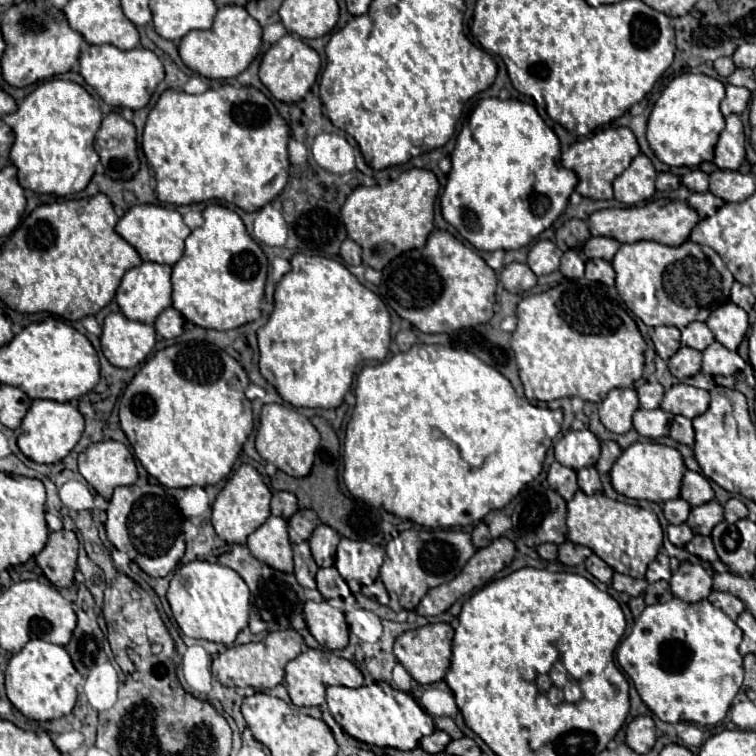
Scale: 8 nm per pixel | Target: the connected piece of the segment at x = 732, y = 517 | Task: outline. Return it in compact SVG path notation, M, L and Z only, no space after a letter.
M729 499L725 503L725 521L737 523L739 519L747 517L747 507L739 499Z

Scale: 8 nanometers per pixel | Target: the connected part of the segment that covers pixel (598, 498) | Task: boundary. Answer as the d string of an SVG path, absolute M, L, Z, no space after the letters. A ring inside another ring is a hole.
M575 493L575 497L567 503L567 531L569 541L589 547L613 571L629 577L643 577L647 565L657 557L659 547L663 545L663 529L653 511L647 511L639 505L613 501L603 493Z

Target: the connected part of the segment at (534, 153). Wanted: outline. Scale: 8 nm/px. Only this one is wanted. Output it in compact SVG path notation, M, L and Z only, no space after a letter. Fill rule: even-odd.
M481 99L457 135L451 161L453 169L441 195L441 213L479 251L529 245L555 223L563 213L563 201L567 207L569 195L577 187L577 175L561 165L557 135L533 105L519 99ZM535 193L551 199L551 207L543 217L535 217L529 209Z

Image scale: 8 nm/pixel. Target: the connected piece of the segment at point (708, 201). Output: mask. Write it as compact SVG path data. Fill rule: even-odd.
M707 191L707 193L691 193L687 203L699 213L701 219L705 219L705 217L711 217L725 201Z

